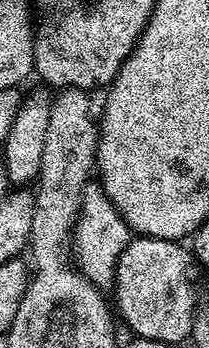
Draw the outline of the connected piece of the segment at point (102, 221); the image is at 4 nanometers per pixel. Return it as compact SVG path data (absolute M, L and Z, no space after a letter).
M99 185L86 186L81 196L81 213L71 236L71 251L76 266L98 289L112 288L115 269L123 249L129 244L131 232L107 193Z

